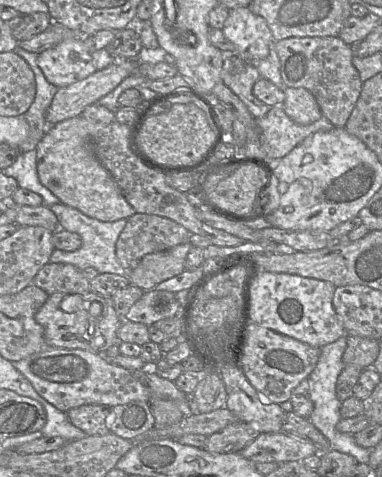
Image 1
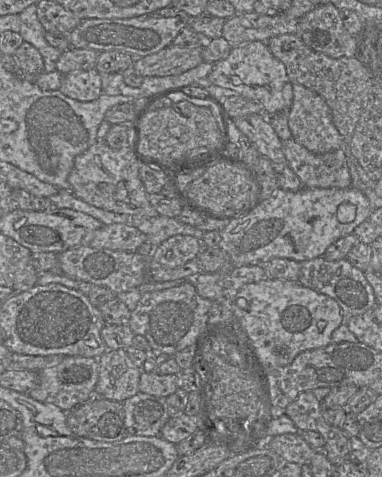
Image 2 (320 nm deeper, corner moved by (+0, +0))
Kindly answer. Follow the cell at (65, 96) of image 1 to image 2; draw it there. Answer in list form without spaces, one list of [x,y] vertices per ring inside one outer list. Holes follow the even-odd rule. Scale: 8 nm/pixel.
[[[203,46],[168,47],[144,57],[134,58],[130,71],[144,77],[182,74],[203,62]]]

